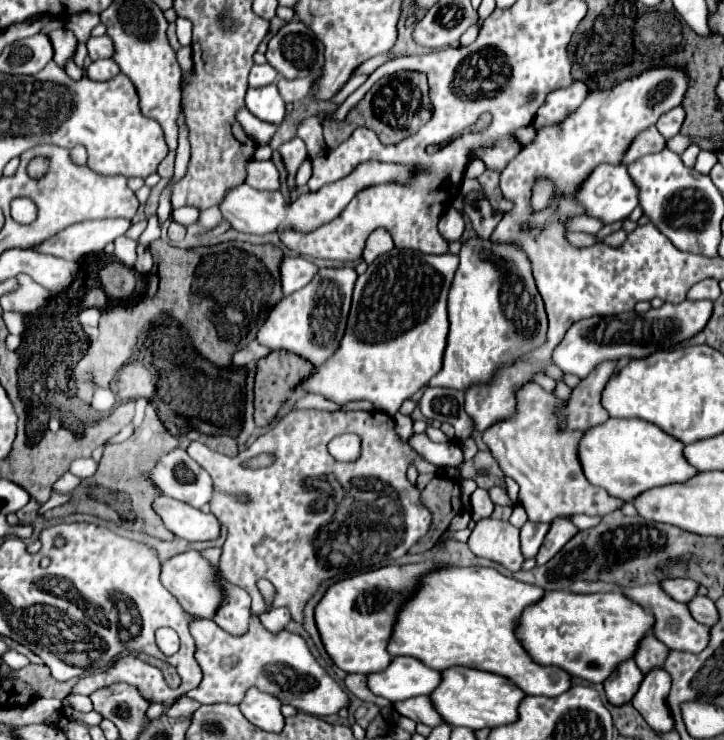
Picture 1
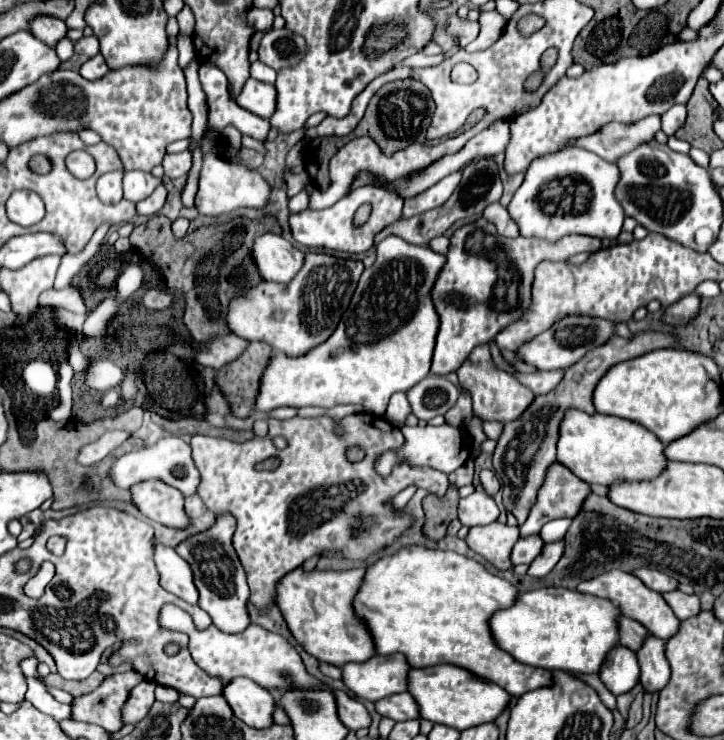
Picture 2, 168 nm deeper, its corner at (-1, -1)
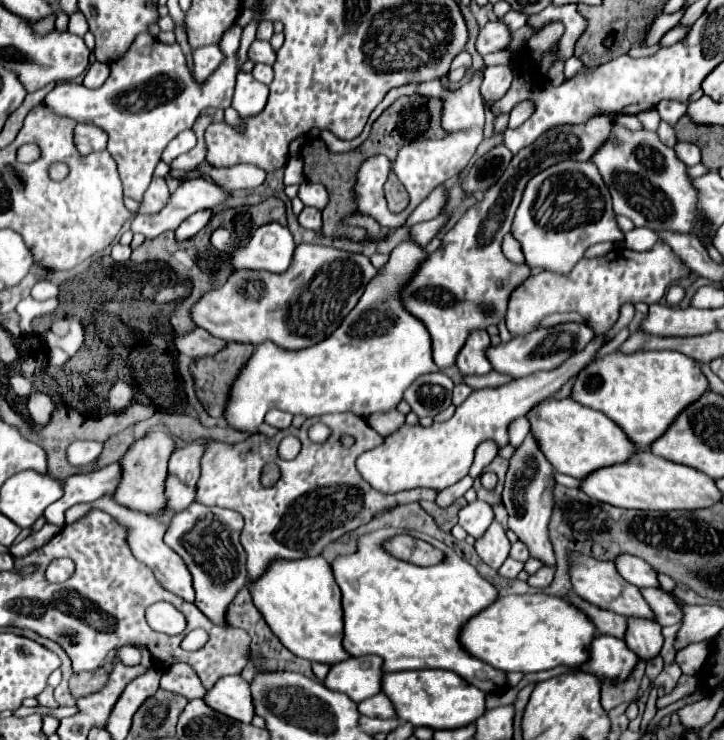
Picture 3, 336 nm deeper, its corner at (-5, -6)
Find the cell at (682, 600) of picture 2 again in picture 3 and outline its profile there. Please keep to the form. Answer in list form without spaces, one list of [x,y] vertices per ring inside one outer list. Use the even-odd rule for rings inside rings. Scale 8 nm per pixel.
[[[645,587],[639,589],[643,599],[649,603],[649,609],[655,615],[655,621],[659,625],[677,625],[681,623],[681,613],[679,607],[675,603],[675,599],[671,595],[667,595],[665,591],[657,589],[657,587]]]

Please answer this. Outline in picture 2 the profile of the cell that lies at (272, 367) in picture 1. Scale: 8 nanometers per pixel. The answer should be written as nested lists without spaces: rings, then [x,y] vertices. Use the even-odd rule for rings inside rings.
[[[251,342],[243,358],[217,372],[215,380],[221,384],[227,398],[231,398],[231,410],[237,418],[249,418],[255,410],[261,376],[273,356],[275,350],[269,344]]]

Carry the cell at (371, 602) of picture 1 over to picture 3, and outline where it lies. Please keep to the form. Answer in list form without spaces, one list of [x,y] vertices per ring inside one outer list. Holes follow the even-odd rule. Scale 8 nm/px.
[[[319,557],[303,559],[275,559],[255,581],[247,581],[245,587],[251,593],[253,605],[263,615],[269,629],[279,641],[297,657],[335,665],[349,659],[343,651],[343,613],[341,591],[331,575],[329,563]]]

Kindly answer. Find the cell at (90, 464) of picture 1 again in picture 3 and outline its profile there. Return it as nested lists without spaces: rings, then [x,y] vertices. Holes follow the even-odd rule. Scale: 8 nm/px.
[[[73,441],[67,447],[67,459],[73,465],[87,465],[99,457],[101,449],[103,449],[103,445],[95,443],[95,441]]]

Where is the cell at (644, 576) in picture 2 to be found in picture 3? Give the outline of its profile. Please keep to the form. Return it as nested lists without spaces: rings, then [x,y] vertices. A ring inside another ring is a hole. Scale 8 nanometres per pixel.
[[[619,555],[615,559],[615,567],[619,575],[635,587],[659,587],[655,569],[635,555]]]

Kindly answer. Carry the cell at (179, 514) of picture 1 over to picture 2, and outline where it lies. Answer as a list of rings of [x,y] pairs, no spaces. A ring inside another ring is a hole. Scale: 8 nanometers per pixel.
[[[141,482],[131,488],[135,506],[151,520],[175,528],[187,530],[191,520],[183,508],[183,494],[163,482]]]

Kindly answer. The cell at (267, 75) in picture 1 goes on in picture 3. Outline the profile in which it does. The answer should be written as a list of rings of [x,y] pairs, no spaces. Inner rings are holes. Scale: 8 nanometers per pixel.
[[[257,63],[255,69],[253,69],[253,77],[265,85],[271,83],[273,79],[273,67],[271,65],[265,65],[265,63]]]

